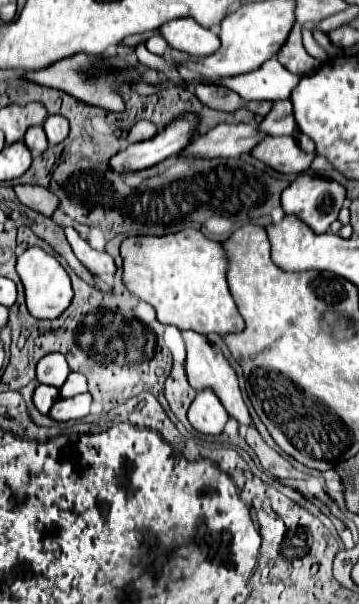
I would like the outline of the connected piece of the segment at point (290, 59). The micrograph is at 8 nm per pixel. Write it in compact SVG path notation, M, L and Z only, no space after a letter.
M298 21L294 23L286 43L280 47L276 59L280 61L282 67L286 67L290 73L296 73L296 75L314 73L318 69L318 65L320 65L320 61L310 57L306 53L306 49L302 47L302 27L300 27Z

